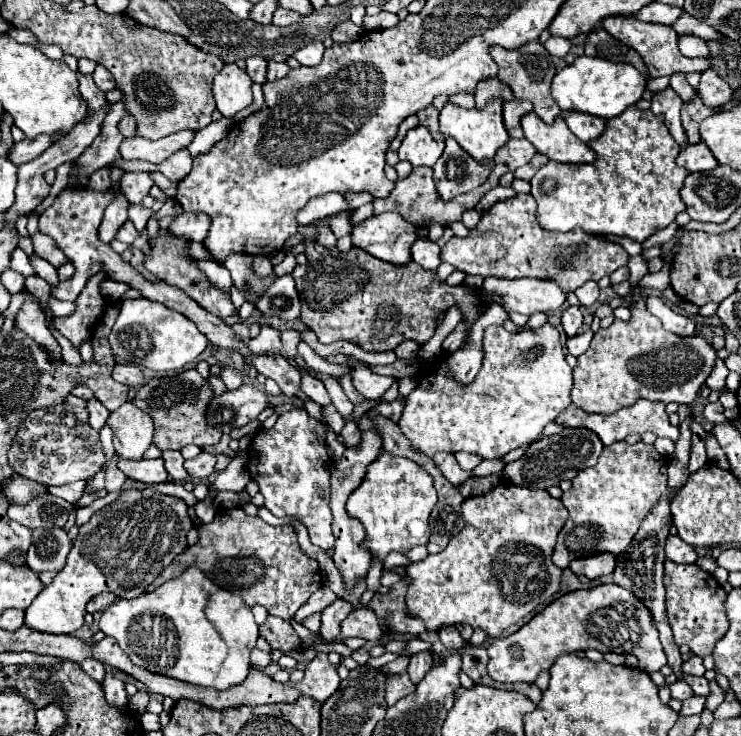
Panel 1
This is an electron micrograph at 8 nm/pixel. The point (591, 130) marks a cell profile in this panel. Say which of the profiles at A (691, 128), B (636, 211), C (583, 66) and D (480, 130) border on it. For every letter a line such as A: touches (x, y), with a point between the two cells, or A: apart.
A: apart
B: touches (600, 134)
C: touches (586, 113)
D: apart

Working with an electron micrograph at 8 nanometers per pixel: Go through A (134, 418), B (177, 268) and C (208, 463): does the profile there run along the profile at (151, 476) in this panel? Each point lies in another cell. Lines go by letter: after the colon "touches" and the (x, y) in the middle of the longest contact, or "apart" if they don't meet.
A: touches (130, 459)
B: apart
C: apart

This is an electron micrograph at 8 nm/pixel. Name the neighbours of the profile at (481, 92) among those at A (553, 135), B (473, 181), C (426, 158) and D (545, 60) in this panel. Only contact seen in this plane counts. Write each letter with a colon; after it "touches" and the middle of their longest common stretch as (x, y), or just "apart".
A: apart
B: apart
C: apart
D: touches (506, 85)

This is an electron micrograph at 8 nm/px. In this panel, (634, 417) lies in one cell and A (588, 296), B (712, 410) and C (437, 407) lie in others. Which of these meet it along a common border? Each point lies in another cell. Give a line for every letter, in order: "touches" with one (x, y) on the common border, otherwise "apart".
A: apart
B: apart
C: touches (561, 410)

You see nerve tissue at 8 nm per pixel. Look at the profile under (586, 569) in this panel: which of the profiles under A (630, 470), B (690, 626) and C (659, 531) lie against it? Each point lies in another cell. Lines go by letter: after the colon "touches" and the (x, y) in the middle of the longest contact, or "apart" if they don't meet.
A: touches (593, 554)
B: apart
C: touches (615, 564)

